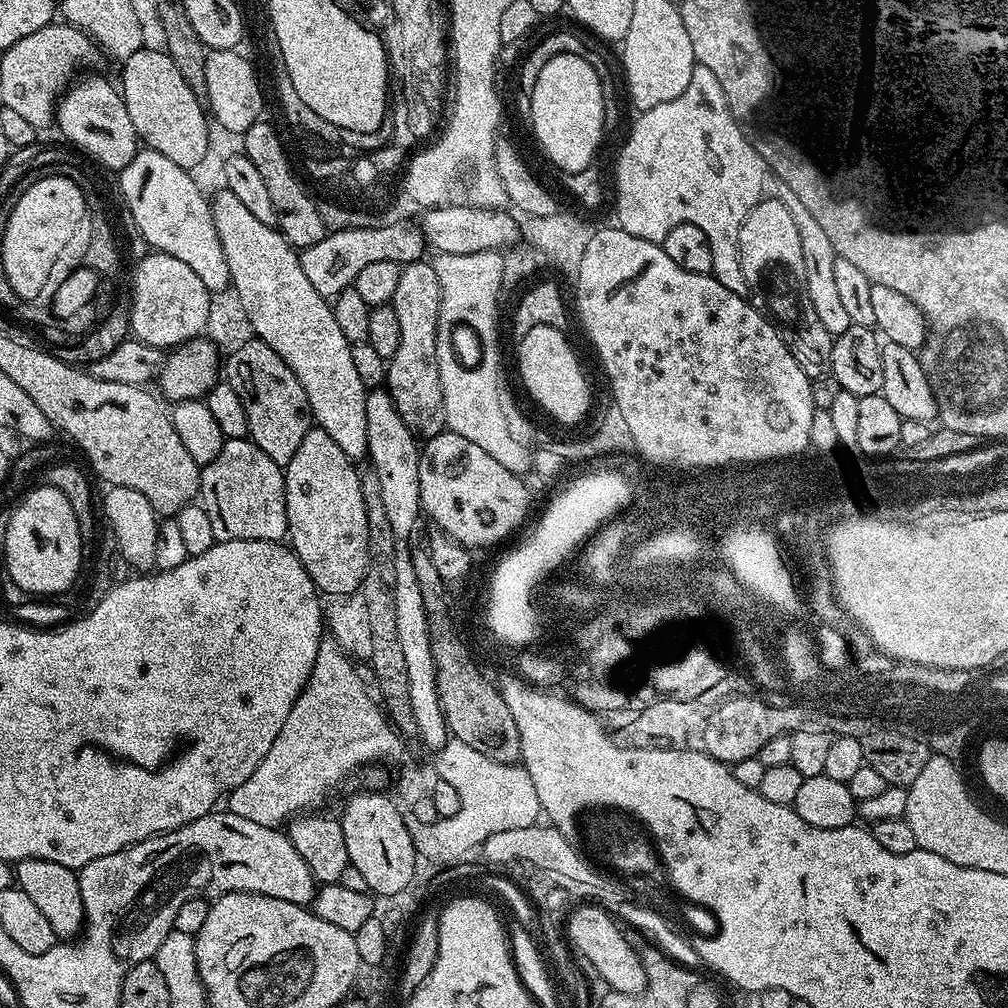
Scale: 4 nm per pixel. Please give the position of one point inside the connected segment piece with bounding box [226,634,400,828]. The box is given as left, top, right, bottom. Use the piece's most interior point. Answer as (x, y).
(332, 729)

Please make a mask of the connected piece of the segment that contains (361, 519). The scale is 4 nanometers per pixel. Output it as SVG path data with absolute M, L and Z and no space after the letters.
M315 426L302 438L298 454L284 468L287 539L325 597L355 592L367 570L365 485L360 484L356 468L352 459L342 454L338 442Z

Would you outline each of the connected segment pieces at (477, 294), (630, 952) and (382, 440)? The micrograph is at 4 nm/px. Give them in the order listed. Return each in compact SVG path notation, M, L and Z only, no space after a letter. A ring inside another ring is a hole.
M499 251L479 252L478 254L462 254L461 256L441 255L435 261L438 282L442 286L442 302L440 303L440 324L445 330L444 336L436 340L436 357L438 358L438 374L442 382L444 395L444 423L447 431L462 434L474 446L482 446L494 462L502 462L506 470L517 474L531 473L533 471L532 457L534 444L532 444L532 428L528 420L516 409L516 400L508 389L508 376L500 369L500 332L496 329L496 315L500 312L500 294L502 295L503 262L504 256ZM466 322L474 330L478 330L484 339L488 352L487 361L478 370L470 370L457 363L449 338L454 332L454 325Z
M592 902L573 907L567 918L566 940L588 959L588 964L609 984L616 994L637 996L648 984L646 970L637 949L630 946L625 929L614 919L612 912ZM620 927L620 928L619 928Z
M384 388L371 389L366 398L366 438L368 456L376 470L374 482L380 490L382 506L386 506L386 515L390 518L390 530L394 530L396 535L394 610L398 614L398 642L402 642L403 657L406 658L406 668L409 671L410 707L424 744L429 749L436 750L448 743L450 733L439 702L426 609L422 604L422 592L419 590L418 577L414 574L414 565L411 561L412 548L407 544L412 531L416 528L416 519L422 516L418 482L418 474L422 470L422 448L416 433L410 430L410 426L398 412L392 393Z

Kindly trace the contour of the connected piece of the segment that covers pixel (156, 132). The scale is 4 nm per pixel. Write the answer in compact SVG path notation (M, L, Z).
M139 48L130 58L123 61L124 84L122 83L122 95L126 102L126 110L130 110L130 122L134 122L134 130L141 141L144 140L149 149L174 162L178 166L189 170L196 170L199 162L206 155L207 150L207 126L209 117L206 115L205 105L195 96L187 85L185 78L178 66L174 64L168 53L158 49Z

